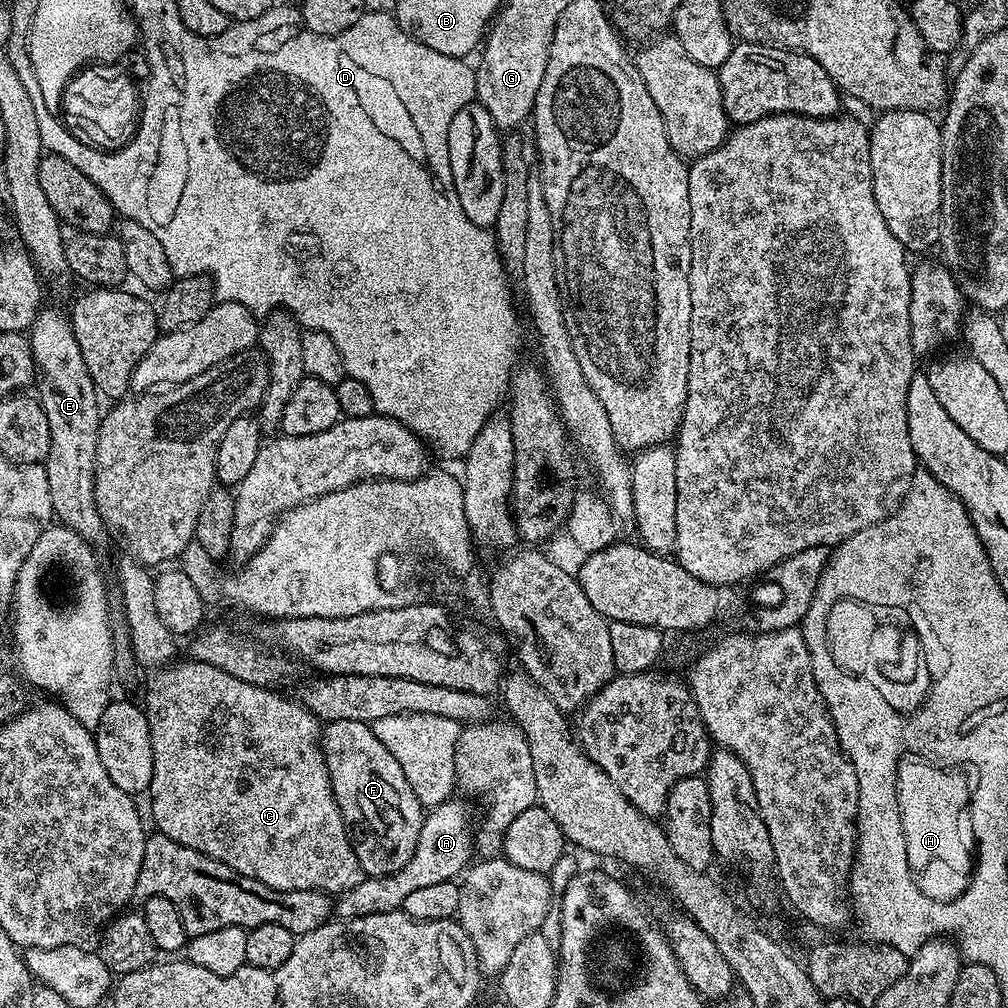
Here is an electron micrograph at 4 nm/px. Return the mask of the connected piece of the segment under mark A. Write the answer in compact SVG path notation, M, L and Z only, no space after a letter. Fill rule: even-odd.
M450 798L445 804L431 809L422 822L422 834L414 850L414 858L394 874L365 876L363 882L348 892L339 893L334 912L341 920L366 918L370 914L386 914L403 909L409 894L438 882L456 880L474 860L474 816L464 804Z

